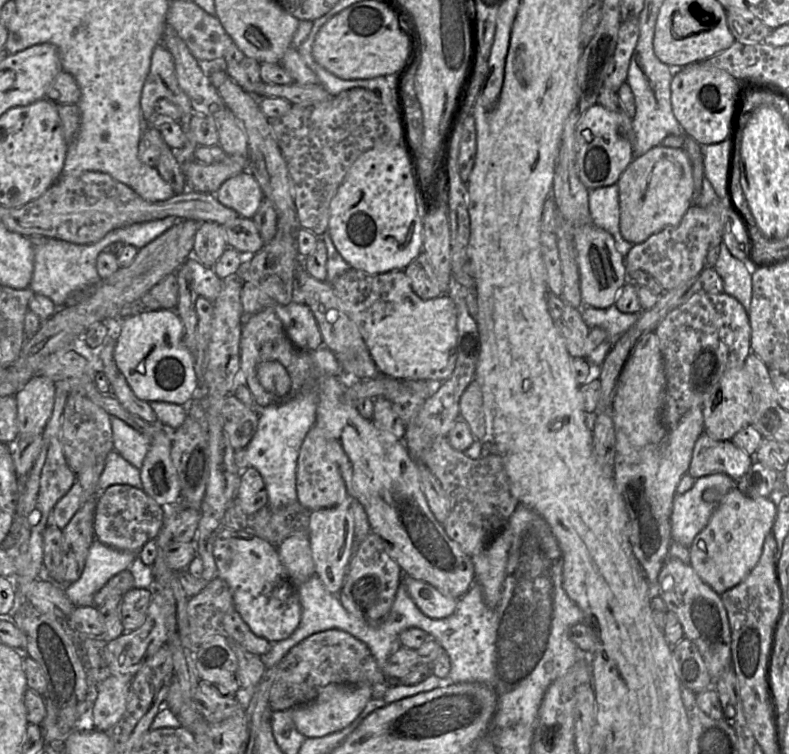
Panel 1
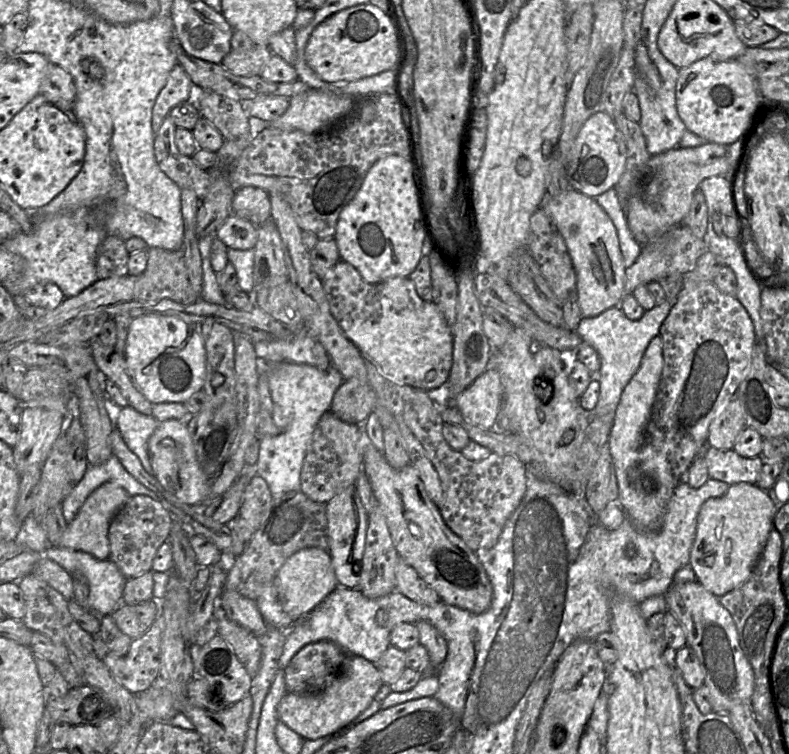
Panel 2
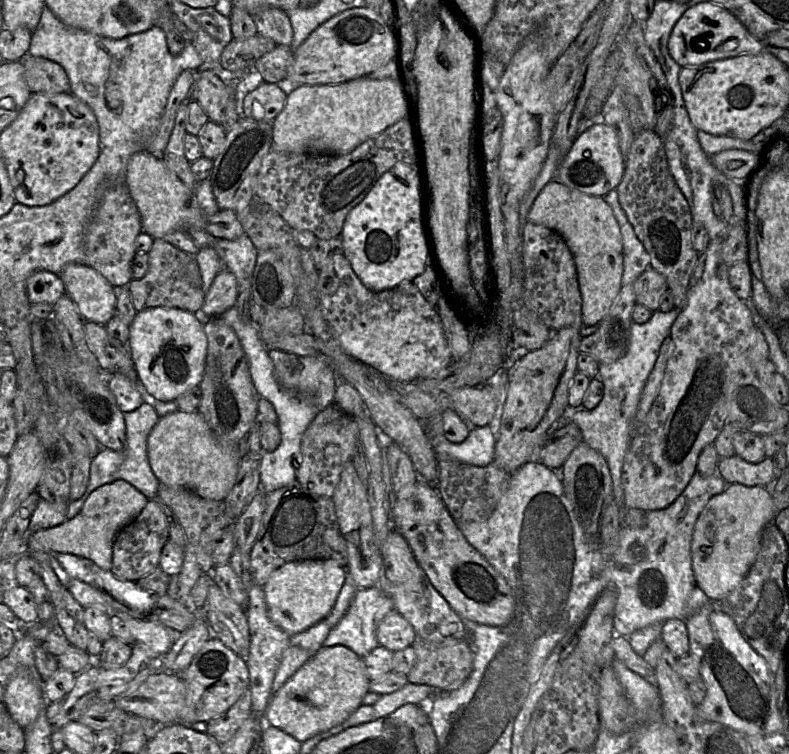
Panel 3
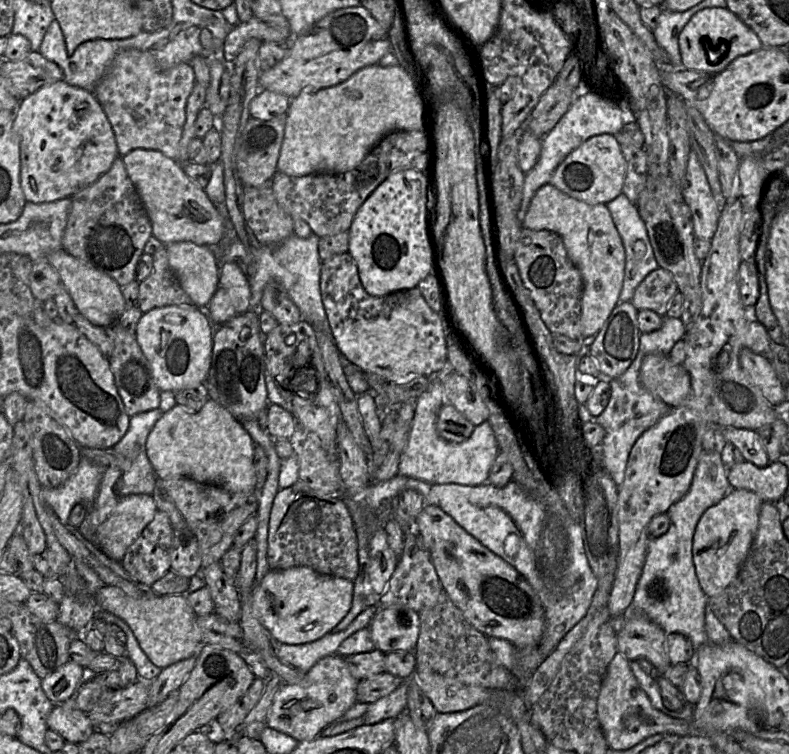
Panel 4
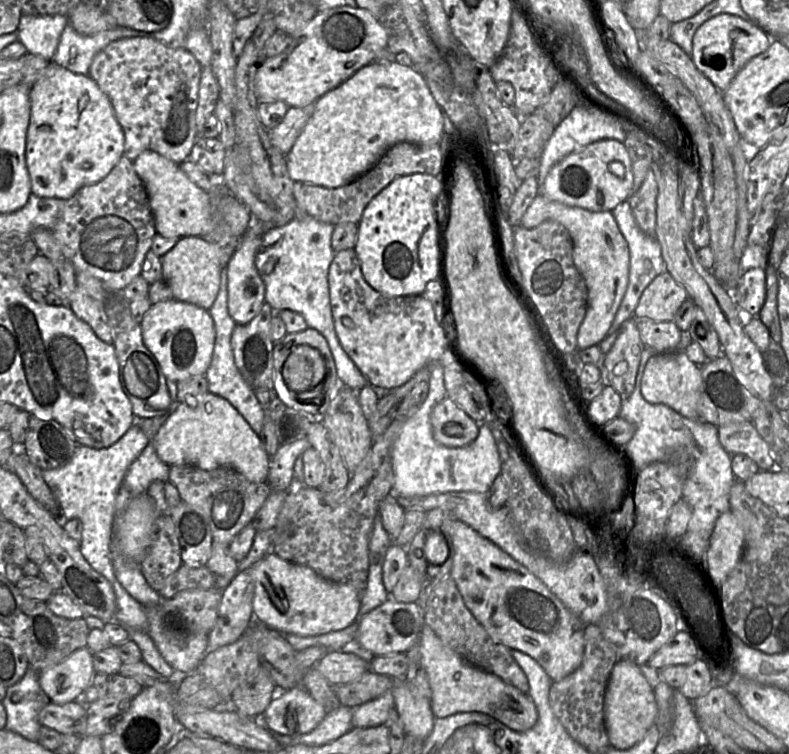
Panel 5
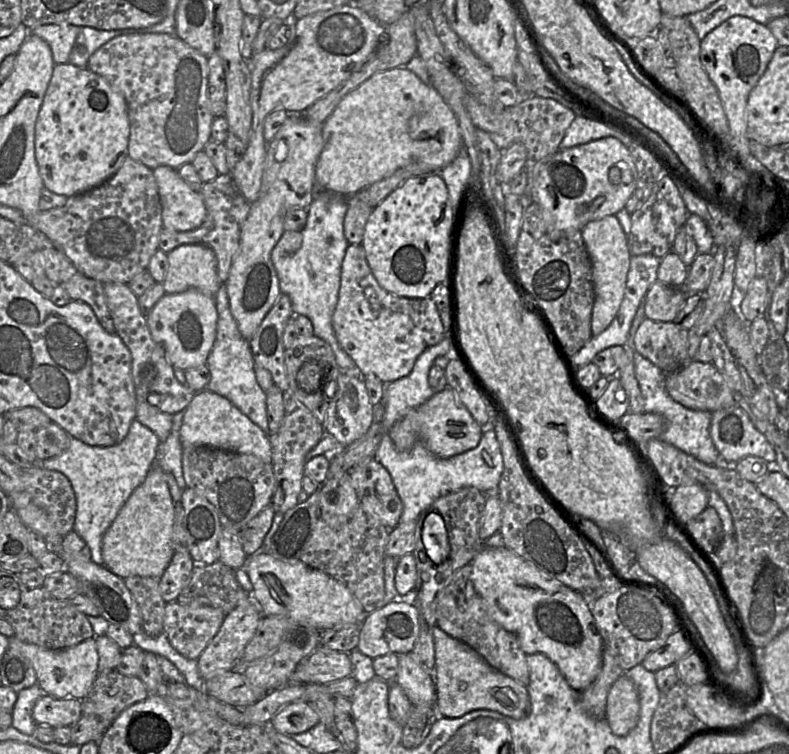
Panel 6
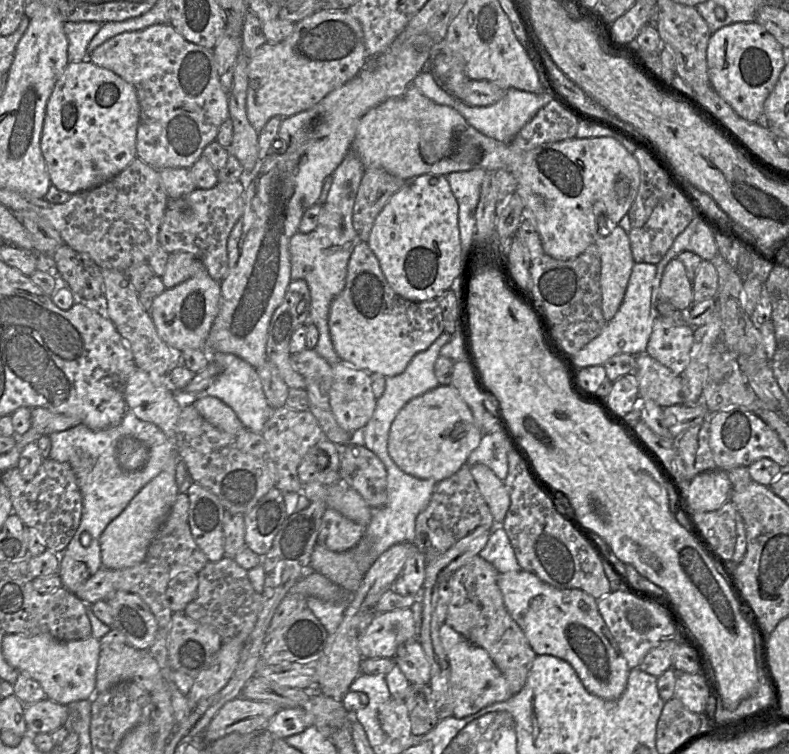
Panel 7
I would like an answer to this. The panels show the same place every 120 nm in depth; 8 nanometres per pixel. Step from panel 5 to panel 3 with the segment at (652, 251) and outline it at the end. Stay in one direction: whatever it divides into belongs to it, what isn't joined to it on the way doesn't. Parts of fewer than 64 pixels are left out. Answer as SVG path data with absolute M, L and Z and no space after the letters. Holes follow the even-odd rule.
M616 189L609 191L603 199L610 206L621 232L623 246L623 275L621 284L622 286L633 284L650 267L651 258L627 219L619 203Z

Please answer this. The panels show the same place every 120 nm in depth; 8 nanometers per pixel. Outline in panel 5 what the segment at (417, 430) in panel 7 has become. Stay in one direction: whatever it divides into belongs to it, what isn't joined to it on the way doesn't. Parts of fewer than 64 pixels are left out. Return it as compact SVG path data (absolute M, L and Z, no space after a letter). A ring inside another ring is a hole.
M449 397L434 406L431 424L435 440L451 448L471 444L477 438L480 426Z

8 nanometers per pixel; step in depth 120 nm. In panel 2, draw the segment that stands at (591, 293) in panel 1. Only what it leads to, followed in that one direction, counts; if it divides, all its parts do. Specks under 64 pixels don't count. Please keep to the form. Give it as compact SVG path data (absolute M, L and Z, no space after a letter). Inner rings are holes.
M570 189L558 196L546 194L540 206L561 234L576 274L576 293L582 318L592 318L619 305L624 296L626 267L618 233L595 198Z

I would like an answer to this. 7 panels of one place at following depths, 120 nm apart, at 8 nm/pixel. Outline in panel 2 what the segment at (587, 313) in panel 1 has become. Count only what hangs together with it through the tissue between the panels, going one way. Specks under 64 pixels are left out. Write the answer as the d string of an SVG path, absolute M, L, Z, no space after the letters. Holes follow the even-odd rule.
M666 300L645 311L636 321L628 319L619 306L605 310L592 318L581 318L575 332L583 342L597 351L601 363L600 370L595 375L599 382L600 393L596 406L586 411L588 422L601 420L604 424L612 426L623 389L639 369L648 344L659 335L660 327L674 304L675 302Z

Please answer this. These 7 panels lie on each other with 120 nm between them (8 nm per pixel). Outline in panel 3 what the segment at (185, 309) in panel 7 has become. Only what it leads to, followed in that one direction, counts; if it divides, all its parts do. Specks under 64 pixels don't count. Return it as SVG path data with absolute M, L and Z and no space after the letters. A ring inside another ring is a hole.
M153 307L137 311L129 326L126 345L139 382L160 401L175 401L185 391L200 386L207 355L204 319L179 308Z

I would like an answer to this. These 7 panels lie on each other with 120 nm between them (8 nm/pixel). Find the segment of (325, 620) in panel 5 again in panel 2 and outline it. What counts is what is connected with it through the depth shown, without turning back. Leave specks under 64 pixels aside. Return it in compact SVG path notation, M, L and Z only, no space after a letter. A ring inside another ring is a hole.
M317 547L291 555L279 568L273 584L283 610L294 621L311 612L338 586L329 553Z

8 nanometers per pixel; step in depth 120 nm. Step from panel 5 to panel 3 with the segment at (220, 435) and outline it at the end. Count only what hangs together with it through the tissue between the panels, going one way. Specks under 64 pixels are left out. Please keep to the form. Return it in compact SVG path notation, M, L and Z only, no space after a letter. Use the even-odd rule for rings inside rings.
M176 410L163 417L147 438L147 457L160 483L191 490L202 498L224 500L232 489L239 470L241 456L237 443L219 441L198 411Z

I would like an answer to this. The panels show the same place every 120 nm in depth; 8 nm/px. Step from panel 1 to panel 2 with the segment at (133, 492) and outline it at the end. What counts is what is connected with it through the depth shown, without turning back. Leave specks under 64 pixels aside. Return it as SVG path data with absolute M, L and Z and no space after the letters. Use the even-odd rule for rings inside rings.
M130 495L110 522L109 559L126 579L152 571L158 549L168 540L171 517L163 502L165 501L160 497L159 500L154 500L146 495Z

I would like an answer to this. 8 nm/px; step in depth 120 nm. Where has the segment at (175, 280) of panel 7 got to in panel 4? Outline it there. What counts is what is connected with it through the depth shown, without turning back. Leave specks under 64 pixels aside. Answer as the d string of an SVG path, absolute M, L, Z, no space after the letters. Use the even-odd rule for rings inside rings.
M175 242L167 246L168 263L181 288L198 308L206 308L219 287L217 259L206 245Z

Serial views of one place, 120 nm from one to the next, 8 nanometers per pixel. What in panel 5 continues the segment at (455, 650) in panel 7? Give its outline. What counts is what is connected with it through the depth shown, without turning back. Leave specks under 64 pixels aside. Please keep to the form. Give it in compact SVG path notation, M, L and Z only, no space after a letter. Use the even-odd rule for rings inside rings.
M423 625L418 642L422 664L431 689L431 709L435 718L463 712L481 712L517 732L526 731L535 725L538 712L527 693L505 683L498 676L466 662L446 646L428 625Z

